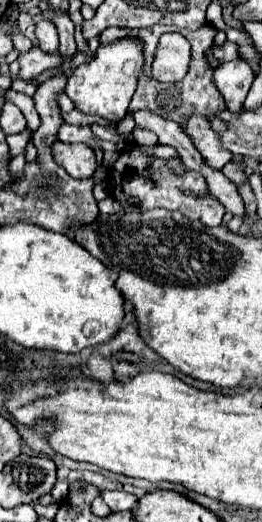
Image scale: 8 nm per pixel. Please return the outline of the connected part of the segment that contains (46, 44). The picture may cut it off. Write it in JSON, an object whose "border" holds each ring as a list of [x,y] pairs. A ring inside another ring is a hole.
{"border":[[[39,20],[35,26],[35,38],[37,44],[43,52],[55,52],[59,46],[59,38],[57,38],[57,28],[53,26],[51,20]]]}

